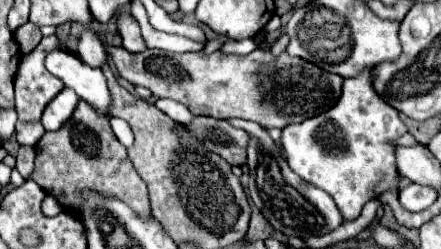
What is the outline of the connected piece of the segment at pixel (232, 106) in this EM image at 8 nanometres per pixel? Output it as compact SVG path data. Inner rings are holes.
M110 47L110 55L114 59L114 65L118 69L118 75L128 79L134 85L142 85L152 91L156 97L170 97L174 101L184 103L190 113L194 115L210 115L216 119L250 119L260 123L262 127L278 127L284 129L292 123L302 123L304 119L312 115L320 115L328 111L328 107L336 105L336 99L340 99L342 91L342 77L328 73L300 57L290 57L286 53L280 55L280 59L274 61L270 51L256 49L250 55L230 55L222 51L214 53L170 53L162 49L146 49L142 53L128 53L124 47Z

